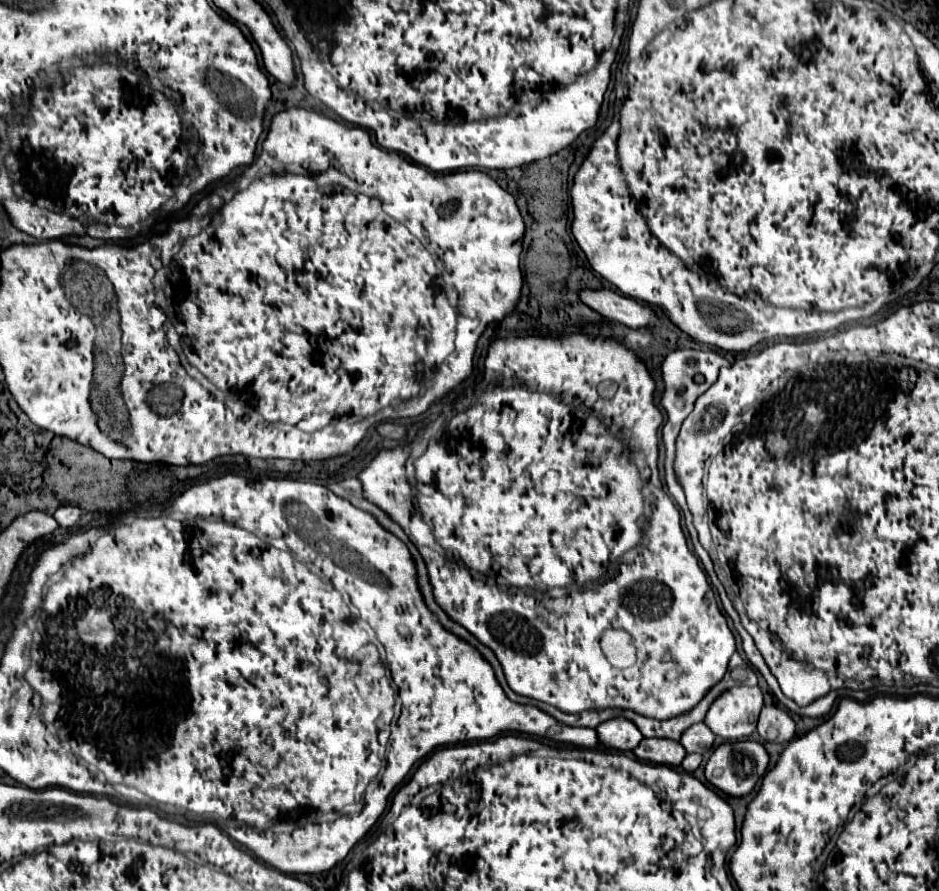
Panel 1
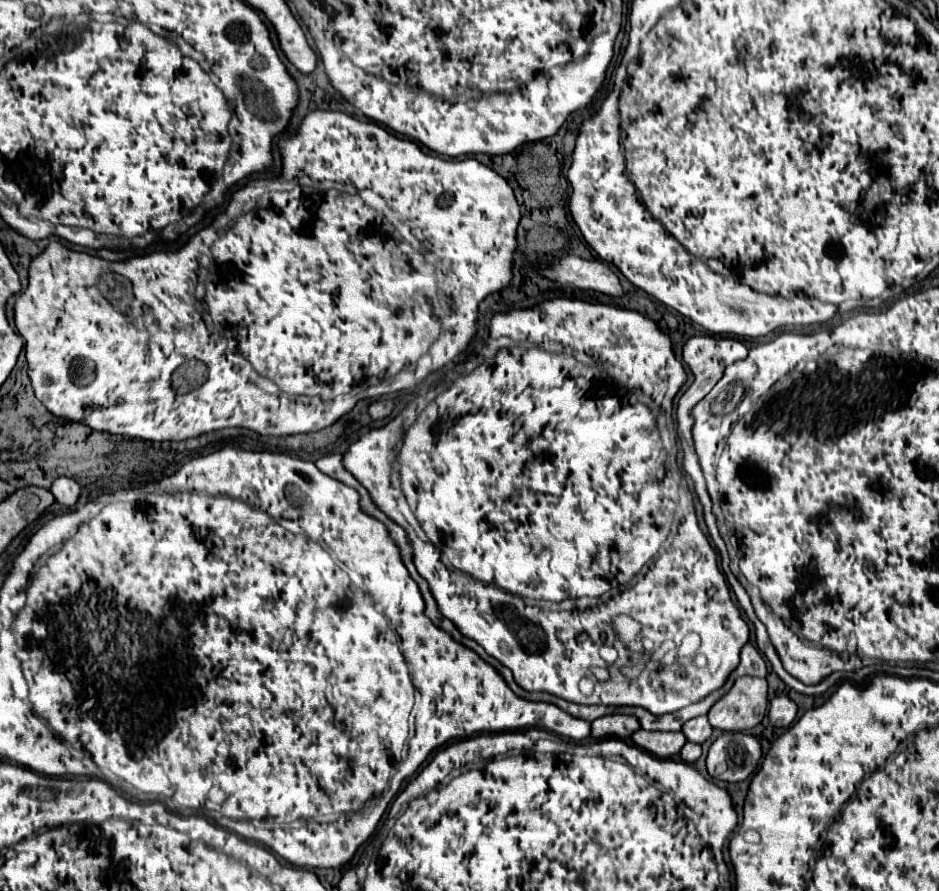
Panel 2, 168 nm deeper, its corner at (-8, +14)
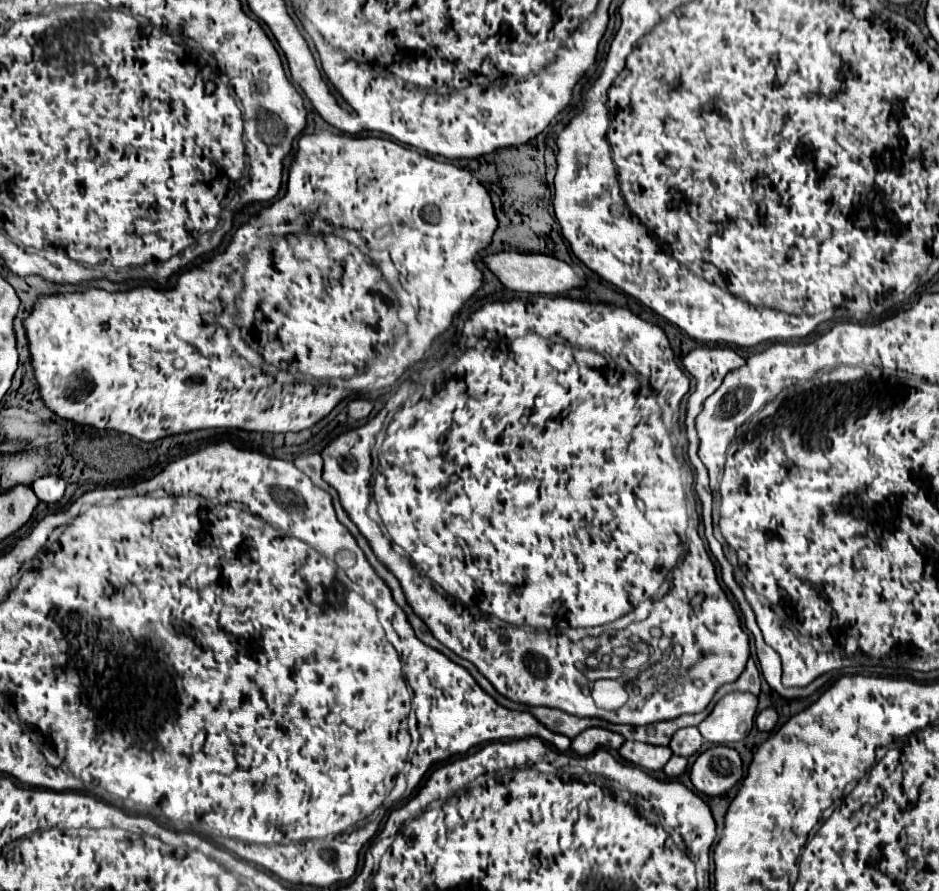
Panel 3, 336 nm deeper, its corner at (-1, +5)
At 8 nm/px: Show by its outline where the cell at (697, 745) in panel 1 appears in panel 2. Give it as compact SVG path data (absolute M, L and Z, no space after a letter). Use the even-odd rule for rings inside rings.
M701 715L701 717L695 717L695 719L689 719L685 725L683 725L683 735L687 737L687 741L691 743L703 743L711 737L713 733L713 727L707 719L707 715Z

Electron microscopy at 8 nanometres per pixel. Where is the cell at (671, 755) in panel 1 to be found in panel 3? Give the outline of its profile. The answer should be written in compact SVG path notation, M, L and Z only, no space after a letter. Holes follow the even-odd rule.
M624 742L618 750L618 754L644 768L644 770L660 770L664 768L664 764L670 760L672 750L666 746L648 746L648 744L640 744L640 742Z

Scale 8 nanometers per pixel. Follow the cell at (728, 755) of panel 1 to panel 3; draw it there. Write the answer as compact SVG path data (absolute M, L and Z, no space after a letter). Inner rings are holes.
M712 746L696 758L690 770L690 780L698 792L720 796L728 792L742 774L742 760L734 748Z

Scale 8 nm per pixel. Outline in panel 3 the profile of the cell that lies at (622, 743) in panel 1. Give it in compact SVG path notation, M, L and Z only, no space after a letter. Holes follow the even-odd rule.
M588 728L588 730L584 730L584 734L578 734L572 740L570 750L580 756L588 756L600 748L618 750L622 744L624 744L624 738L616 732L608 732L604 728Z

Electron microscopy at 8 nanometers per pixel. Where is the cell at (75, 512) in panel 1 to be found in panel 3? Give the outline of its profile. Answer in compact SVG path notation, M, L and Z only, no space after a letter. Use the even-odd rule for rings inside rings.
M42 476L38 478L34 484L32 484L32 490L36 492L36 496L42 500L42 502L58 502L62 496L64 496L64 480L60 476Z

